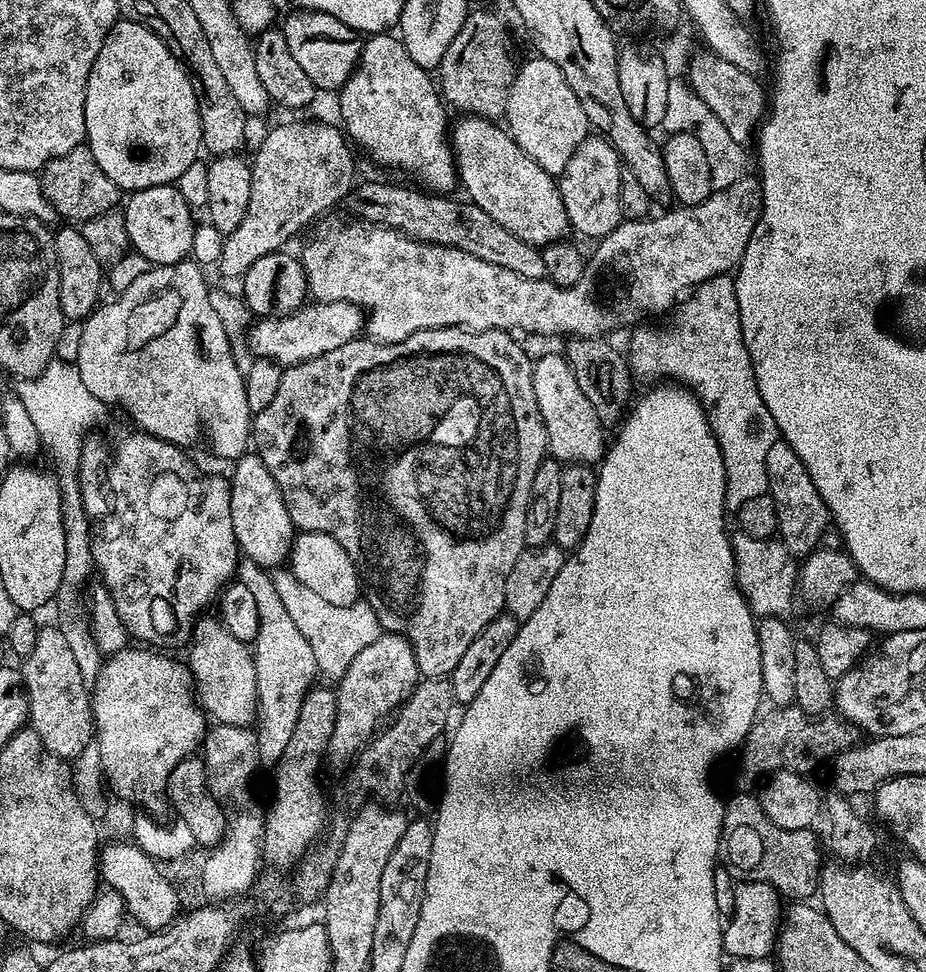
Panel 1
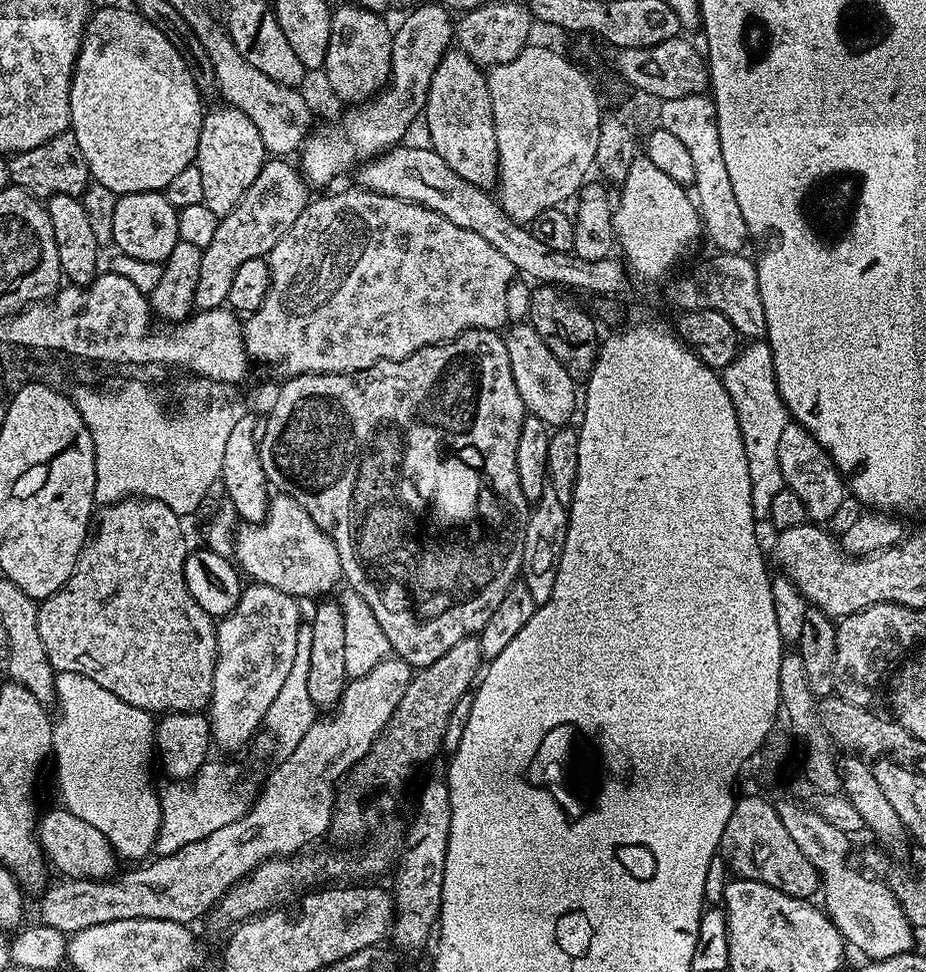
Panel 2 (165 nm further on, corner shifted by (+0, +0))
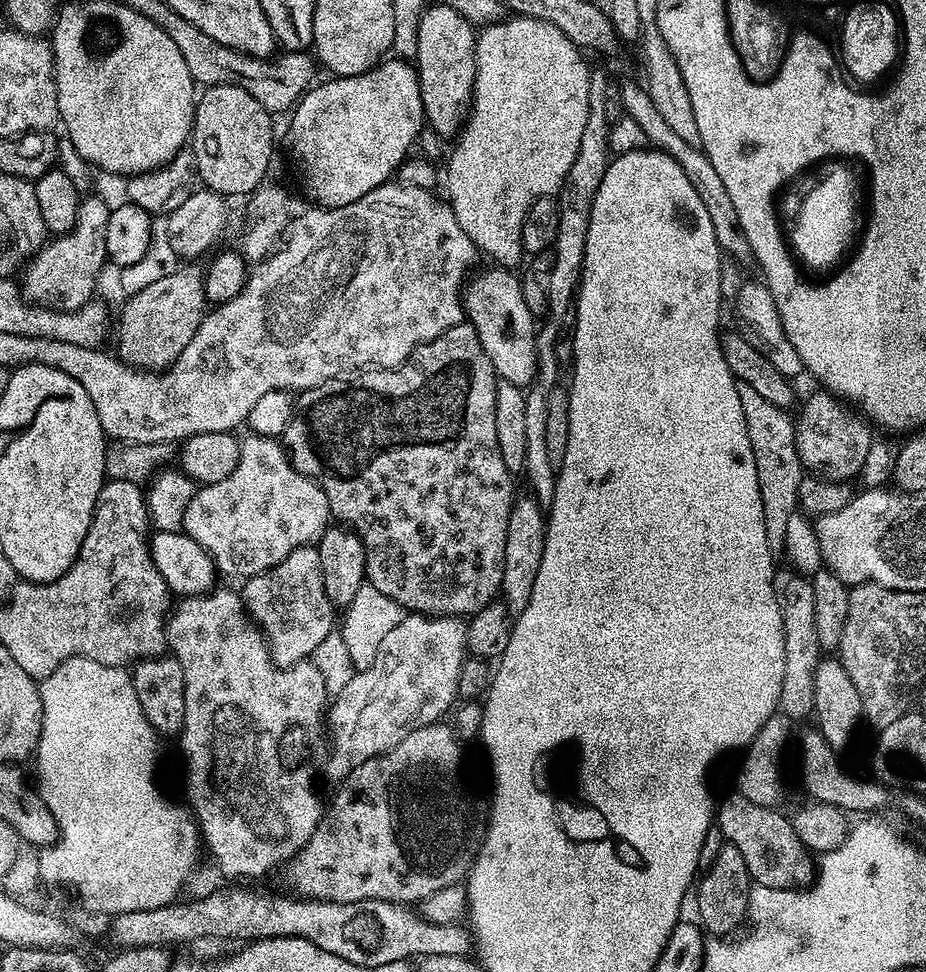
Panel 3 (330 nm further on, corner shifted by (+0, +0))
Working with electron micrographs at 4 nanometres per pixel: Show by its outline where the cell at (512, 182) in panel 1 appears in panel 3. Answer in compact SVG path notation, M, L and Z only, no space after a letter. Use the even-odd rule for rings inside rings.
M442 2L425 7L418 22L418 50L414 57L416 76L420 80L420 97L424 107L424 119L427 127L437 132L442 137L452 138L464 127L464 121L468 119L472 95L474 94L474 82L476 81L476 38L477 29L458 10L450 10Z

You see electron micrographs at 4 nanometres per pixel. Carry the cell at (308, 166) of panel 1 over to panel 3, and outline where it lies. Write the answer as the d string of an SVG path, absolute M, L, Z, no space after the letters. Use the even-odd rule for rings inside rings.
M184 262L179 265L178 268L174 270L172 274L167 274L166 278L161 278L158 282L151 283L140 293L134 293L129 295L124 301L124 309L120 312L120 325L115 325L114 336L116 332L116 349L114 349L115 355L119 359L123 360L125 364L131 364L134 368L142 368L145 370L166 370L178 359L182 354L182 350L186 350L186 346L190 346L190 338L194 338L194 334L198 330L198 326L204 321L206 315L206 309L209 307L208 299L206 298L206 290L204 289L204 273L205 269L203 267L199 268L199 263L196 262Z

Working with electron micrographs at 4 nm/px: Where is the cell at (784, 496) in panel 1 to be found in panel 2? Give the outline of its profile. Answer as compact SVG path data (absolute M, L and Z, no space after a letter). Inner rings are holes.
M789 422L786 430L782 430L782 439L778 442L778 466L787 488L802 498L809 521L825 522L839 514L846 497L845 477L832 463L832 455L802 425Z

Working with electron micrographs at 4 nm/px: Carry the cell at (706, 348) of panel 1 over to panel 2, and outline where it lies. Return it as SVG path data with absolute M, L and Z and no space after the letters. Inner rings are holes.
M728 384L724 387L736 407L738 426L742 430L742 442L746 446L746 466L750 466L750 490L757 521L767 521L774 497L786 486L782 470L778 466L778 442L782 430L790 422L788 407L778 394L778 386L772 384Z

